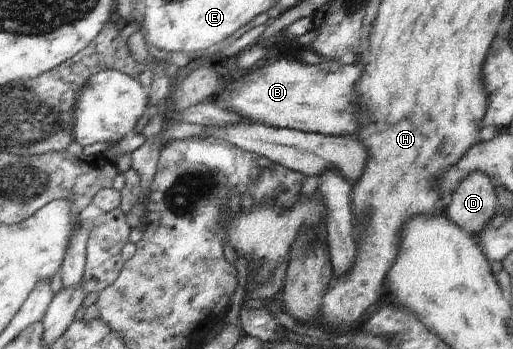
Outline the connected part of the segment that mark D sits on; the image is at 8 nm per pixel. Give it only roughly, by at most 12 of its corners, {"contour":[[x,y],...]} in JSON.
{"contour":[[467,175],[442,213],[475,237],[494,217],[495,188]]}

